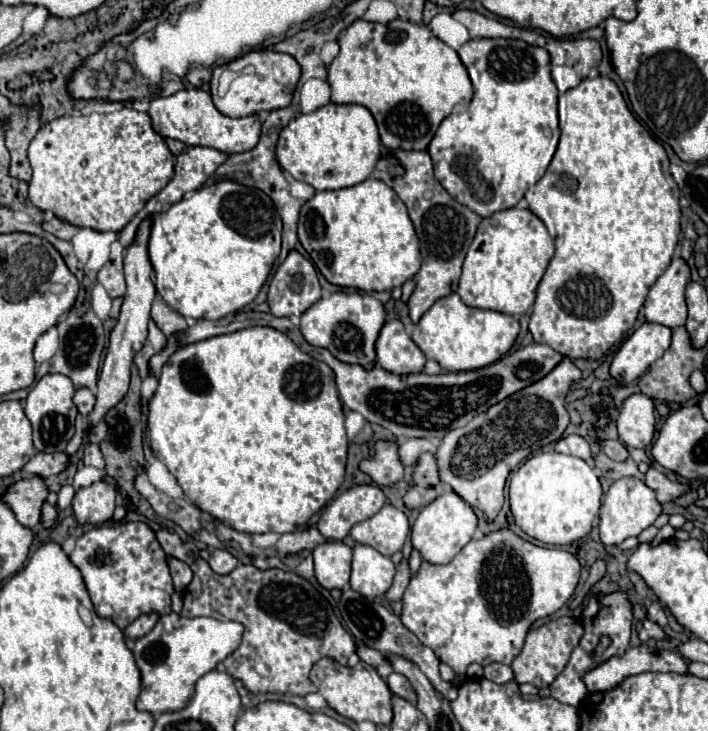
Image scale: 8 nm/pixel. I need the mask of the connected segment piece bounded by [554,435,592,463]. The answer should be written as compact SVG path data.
M568 435L568 437L562 437L560 441L556 441L556 447L554 447L558 453L566 453L566 455L576 455L584 461L590 463L592 455L590 455L590 447L588 443L580 437L580 435Z

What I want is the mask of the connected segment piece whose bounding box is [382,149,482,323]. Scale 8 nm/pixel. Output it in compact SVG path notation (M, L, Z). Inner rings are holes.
M384 149L384 155L392 155L404 167L404 175L392 179L392 189L408 207L408 215L414 223L414 229L420 239L420 253L422 253L422 267L414 275L416 287L408 299L410 319L416 323L440 297L446 297L458 289L458 279L462 271L462 263L466 251L476 235L476 227L482 221L480 215L470 211L468 207L456 203L444 187L436 181L432 161L428 151L400 151L400 149Z

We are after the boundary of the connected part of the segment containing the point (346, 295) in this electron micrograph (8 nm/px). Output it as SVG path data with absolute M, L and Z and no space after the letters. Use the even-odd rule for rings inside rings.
M336 291L330 297L316 301L308 311L302 313L300 331L310 345L332 351L336 359L344 363L364 363L364 367L372 367L376 361L374 343L384 321L384 305L372 295L362 291Z

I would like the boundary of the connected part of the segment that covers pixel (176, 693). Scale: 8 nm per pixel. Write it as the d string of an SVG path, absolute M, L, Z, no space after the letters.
M178 613L162 615L148 635L136 639L132 649L142 673L142 693L136 701L136 709L152 715L184 709L194 695L196 681L236 651L242 643L242 633L244 625L238 621L218 621L214 617L188 619Z

